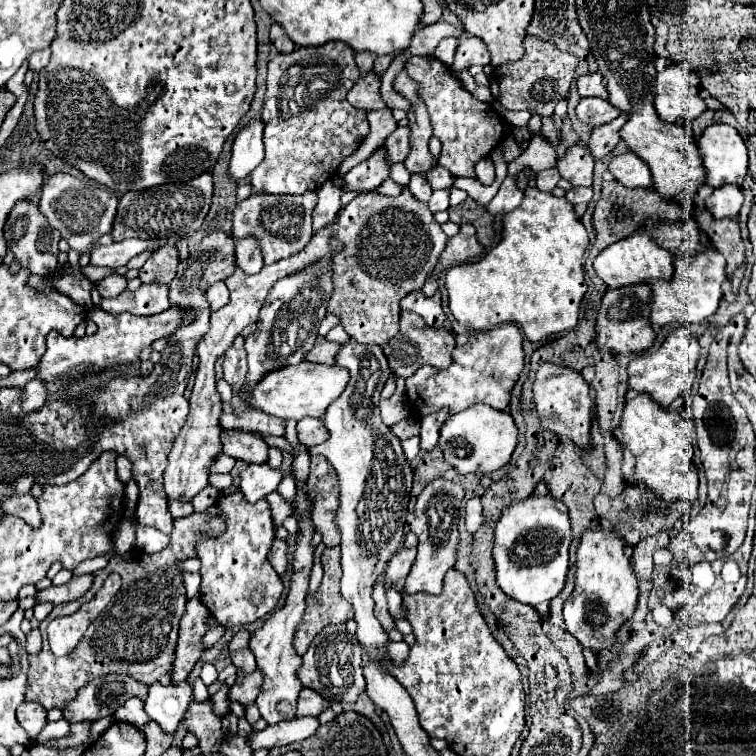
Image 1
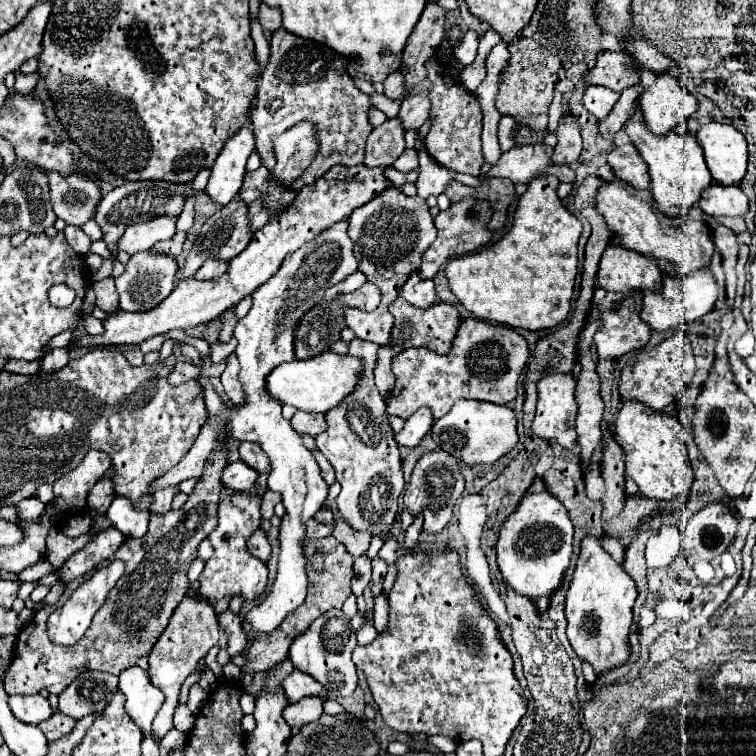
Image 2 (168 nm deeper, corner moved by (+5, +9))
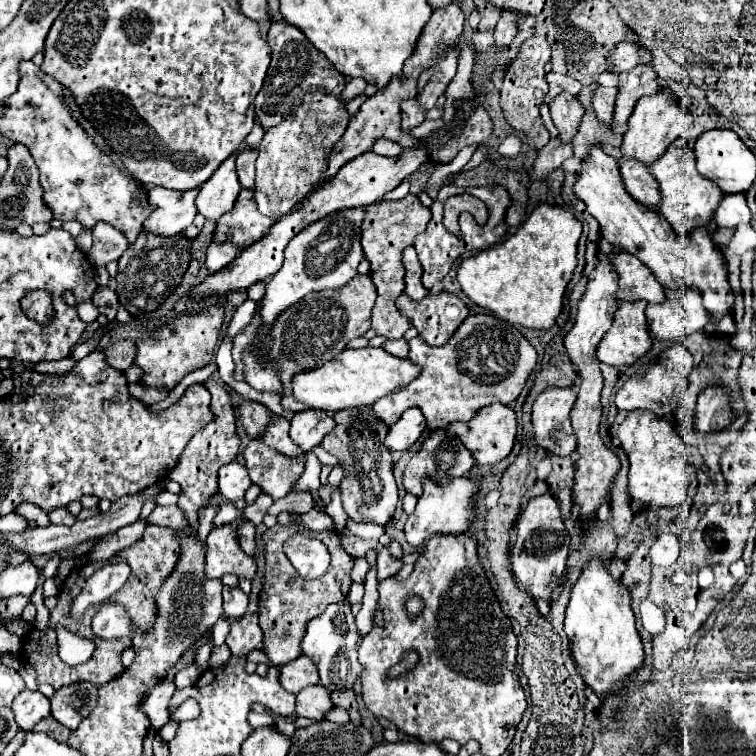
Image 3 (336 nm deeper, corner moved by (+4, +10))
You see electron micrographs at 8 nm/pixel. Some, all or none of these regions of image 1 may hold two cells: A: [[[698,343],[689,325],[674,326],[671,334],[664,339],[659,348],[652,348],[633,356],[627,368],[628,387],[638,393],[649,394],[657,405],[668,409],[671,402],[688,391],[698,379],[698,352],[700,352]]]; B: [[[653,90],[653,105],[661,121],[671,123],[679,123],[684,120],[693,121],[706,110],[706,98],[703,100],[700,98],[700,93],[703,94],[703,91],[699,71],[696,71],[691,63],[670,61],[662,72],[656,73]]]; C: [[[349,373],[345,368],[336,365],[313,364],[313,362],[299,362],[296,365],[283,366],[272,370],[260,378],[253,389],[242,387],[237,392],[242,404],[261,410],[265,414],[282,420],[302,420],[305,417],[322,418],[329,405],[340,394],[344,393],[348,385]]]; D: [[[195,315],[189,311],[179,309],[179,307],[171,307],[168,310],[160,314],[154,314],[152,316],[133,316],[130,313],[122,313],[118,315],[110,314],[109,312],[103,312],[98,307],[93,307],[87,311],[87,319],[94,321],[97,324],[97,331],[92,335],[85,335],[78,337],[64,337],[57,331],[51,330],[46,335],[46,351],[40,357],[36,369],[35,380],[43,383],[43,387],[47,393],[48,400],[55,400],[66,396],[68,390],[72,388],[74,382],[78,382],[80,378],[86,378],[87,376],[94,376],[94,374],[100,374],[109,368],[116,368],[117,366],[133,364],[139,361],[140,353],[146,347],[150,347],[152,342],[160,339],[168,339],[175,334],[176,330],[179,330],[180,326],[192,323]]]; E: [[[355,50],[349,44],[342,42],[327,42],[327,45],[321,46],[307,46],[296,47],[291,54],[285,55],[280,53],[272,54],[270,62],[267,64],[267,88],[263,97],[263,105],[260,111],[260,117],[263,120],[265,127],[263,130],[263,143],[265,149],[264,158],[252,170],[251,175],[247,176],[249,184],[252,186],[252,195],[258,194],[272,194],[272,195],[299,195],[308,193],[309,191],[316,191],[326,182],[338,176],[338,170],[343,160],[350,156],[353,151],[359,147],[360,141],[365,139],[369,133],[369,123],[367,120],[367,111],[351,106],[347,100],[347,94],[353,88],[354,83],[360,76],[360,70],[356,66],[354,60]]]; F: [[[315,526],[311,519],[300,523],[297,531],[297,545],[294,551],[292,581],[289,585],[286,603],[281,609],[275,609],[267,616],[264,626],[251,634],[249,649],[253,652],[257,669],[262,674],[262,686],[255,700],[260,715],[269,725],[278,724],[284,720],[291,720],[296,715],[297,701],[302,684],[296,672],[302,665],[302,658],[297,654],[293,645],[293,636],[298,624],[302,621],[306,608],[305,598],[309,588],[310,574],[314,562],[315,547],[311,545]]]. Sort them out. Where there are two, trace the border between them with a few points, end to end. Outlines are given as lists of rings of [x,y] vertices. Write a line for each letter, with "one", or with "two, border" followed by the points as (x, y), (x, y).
A: one
B: one
C: one
D: one
E: one
F: one

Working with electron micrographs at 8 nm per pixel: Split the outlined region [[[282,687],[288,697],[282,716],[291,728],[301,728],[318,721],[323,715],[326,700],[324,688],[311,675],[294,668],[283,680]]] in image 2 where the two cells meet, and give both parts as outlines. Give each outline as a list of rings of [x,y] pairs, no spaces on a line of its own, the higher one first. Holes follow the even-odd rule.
[[[294,668],[282,683],[288,702],[296,703],[303,697],[315,696],[324,693],[324,688],[315,678],[304,671]]]
[[[319,694],[303,697],[303,699],[296,701],[296,703],[288,702],[282,716],[291,728],[296,726],[301,728],[303,725],[319,720],[319,717],[324,712],[325,700],[325,695]]]

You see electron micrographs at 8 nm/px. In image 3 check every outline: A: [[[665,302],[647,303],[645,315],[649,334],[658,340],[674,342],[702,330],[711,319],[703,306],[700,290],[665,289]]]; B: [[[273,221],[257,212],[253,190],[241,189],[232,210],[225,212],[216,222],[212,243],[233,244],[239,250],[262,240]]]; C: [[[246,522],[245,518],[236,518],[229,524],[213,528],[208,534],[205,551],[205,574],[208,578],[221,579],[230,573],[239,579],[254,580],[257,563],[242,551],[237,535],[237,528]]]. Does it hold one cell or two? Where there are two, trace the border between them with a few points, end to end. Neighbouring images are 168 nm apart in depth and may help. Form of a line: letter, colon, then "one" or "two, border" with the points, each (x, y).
A: one
B: one
C: one

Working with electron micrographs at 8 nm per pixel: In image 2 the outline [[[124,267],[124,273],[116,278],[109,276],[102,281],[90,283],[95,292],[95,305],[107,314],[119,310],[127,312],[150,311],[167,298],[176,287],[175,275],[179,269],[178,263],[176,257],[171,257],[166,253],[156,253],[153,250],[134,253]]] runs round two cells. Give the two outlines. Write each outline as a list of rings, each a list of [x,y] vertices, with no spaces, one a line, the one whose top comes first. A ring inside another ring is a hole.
[[[153,250],[134,253],[124,267],[124,273],[114,278],[120,310],[127,312],[150,311],[167,298],[176,287],[175,275],[179,269],[178,263],[176,257],[171,257],[166,253],[156,253]]]
[[[107,277],[102,281],[90,283],[95,292],[95,305],[107,314],[112,314],[120,310],[119,297],[115,288],[113,277]]]

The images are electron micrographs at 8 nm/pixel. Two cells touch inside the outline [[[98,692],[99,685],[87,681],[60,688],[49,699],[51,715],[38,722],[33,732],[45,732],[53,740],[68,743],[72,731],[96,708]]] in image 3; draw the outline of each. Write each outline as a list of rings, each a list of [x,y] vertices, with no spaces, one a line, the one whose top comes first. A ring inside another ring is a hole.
[[[80,681],[57,690],[49,700],[51,715],[70,731],[76,730],[98,704],[99,685]]]
[[[48,715],[47,718],[43,718],[42,721],[38,722],[38,724],[34,726],[33,732],[45,732],[45,734],[50,735],[53,740],[62,743],[68,743],[72,735],[72,731],[64,727],[63,724],[60,724],[52,715]]]

